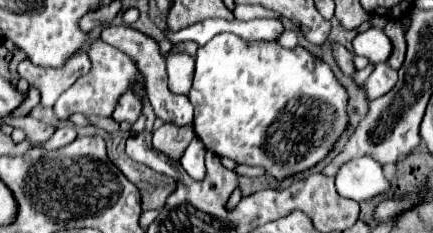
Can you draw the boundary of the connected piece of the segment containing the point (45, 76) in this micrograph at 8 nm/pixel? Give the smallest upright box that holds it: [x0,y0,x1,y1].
[17,50,89,108]

